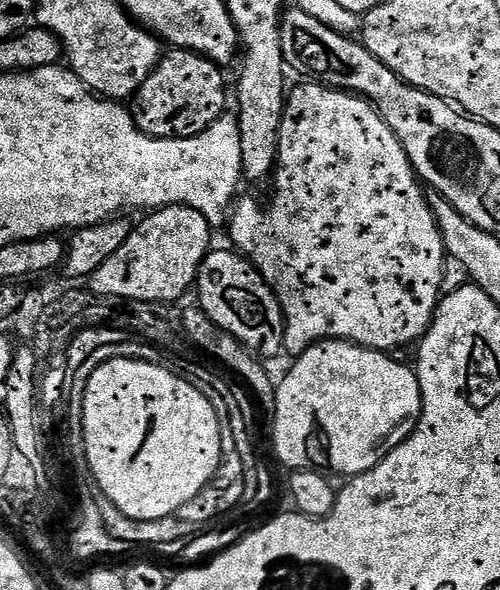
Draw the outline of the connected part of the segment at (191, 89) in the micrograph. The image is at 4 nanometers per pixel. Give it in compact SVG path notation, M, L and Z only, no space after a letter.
M174 48L171 52L171 57L164 56L158 66L155 67L153 73L146 78L138 89L137 94L132 98L130 112L135 118L135 124L143 133L153 139L188 139L191 136L197 136L205 131L213 123L222 116L227 107L227 91L229 95L229 89L225 87L225 79L221 73L222 68L212 62L209 59L204 58L202 55L196 54L194 51L186 51L183 48Z

